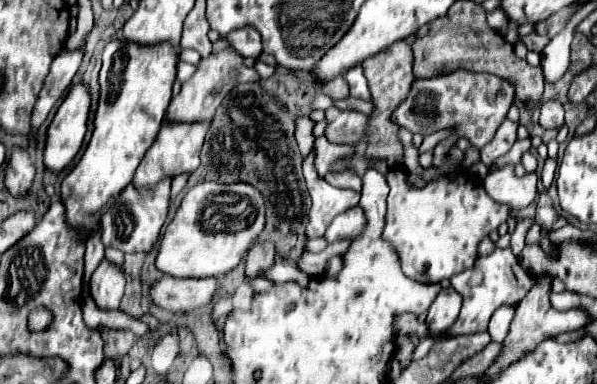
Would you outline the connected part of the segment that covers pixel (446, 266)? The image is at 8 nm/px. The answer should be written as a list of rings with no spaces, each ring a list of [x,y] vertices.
[[[397,166],[387,172],[387,184],[391,192],[387,196],[387,216],[385,216],[385,228],[381,236],[383,240],[391,242],[395,252],[399,254],[403,274],[417,282],[441,282],[441,280],[449,280],[453,274],[473,268],[479,258],[479,252],[477,252],[479,242],[487,238],[493,230],[497,230],[501,222],[505,222],[509,216],[509,206],[495,202],[485,192],[483,184],[475,182],[465,172],[459,172],[455,178],[445,176],[445,178],[439,178],[437,182],[417,188],[409,182],[409,172],[403,166]]]

